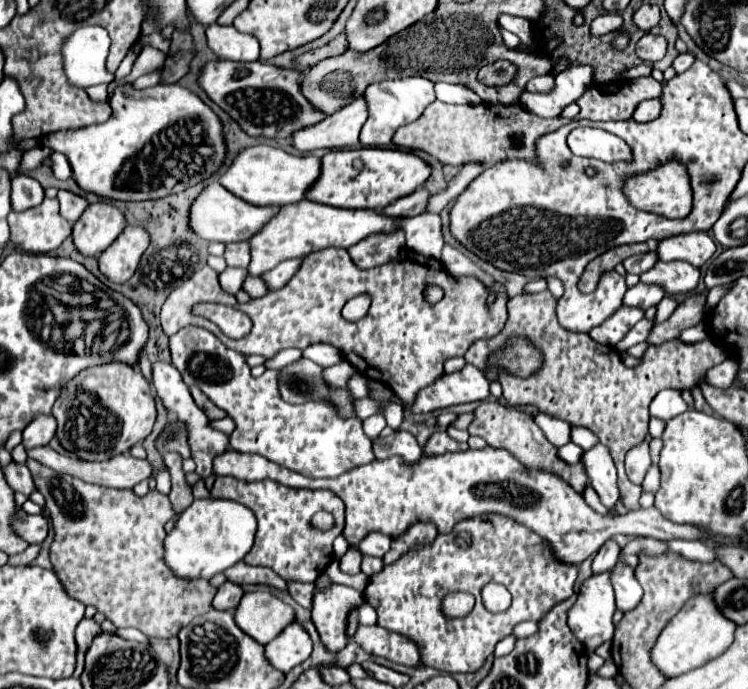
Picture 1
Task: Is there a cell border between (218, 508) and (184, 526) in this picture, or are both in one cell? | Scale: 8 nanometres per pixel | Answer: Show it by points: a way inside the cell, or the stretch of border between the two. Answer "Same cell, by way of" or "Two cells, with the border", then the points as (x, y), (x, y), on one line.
Same cell, by way of (203, 517)

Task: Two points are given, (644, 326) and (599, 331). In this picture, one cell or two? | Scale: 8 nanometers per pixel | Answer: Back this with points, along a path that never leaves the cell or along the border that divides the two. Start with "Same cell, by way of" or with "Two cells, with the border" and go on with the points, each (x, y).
Two cells, with the border (615, 348), (619, 341), (641, 319), (645, 318)

